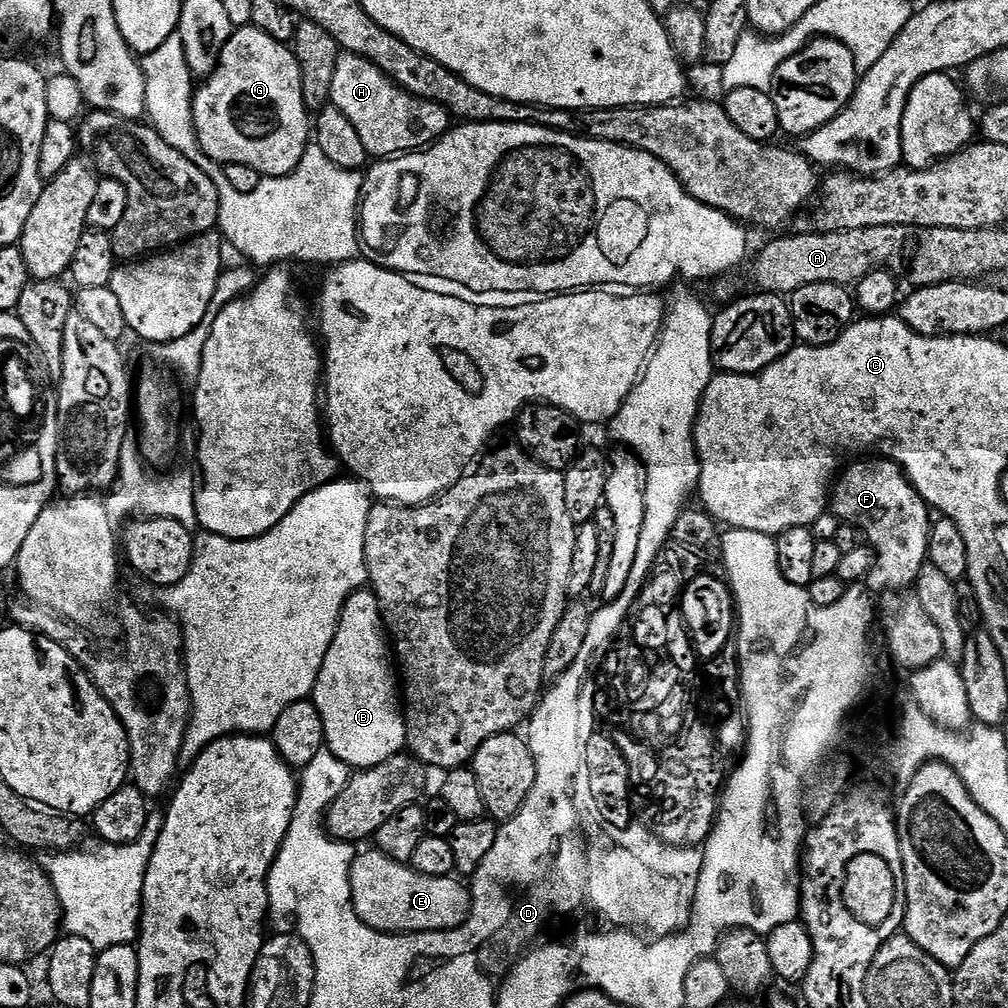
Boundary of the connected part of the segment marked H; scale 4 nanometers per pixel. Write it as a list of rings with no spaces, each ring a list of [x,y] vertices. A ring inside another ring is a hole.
[[[346,51],[336,58],[330,99],[331,107],[350,118],[350,126],[358,130],[358,138],[362,138],[362,146],[366,146],[372,158],[395,158],[421,151],[435,144],[450,128],[449,109],[445,105],[435,99],[412,96],[383,76],[366,58]]]

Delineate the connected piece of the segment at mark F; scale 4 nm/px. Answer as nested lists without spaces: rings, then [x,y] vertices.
[[[892,458],[880,459],[884,460],[860,460],[857,464],[850,465],[841,476],[839,473],[830,492],[830,512],[837,520],[845,524],[855,524],[863,535],[864,532],[868,535],[867,543],[870,545],[875,563],[878,565],[874,576],[877,576],[882,583],[889,584],[892,590],[908,590],[915,585],[919,572],[924,569],[928,559],[930,509],[920,497],[920,492],[904,475],[904,470],[899,463]]]

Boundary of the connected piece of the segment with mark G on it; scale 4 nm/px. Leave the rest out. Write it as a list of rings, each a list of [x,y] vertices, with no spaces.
[[[255,26],[233,31],[227,44],[219,49],[216,67],[201,84],[204,85],[201,88],[199,85],[195,89],[192,98],[193,122],[196,126],[197,140],[200,143],[201,150],[212,160],[219,161],[221,165],[241,163],[242,166],[253,167],[254,170],[260,172],[261,177],[290,175],[302,162],[304,148],[310,143],[310,116],[308,120],[308,112],[304,109],[306,93],[302,82],[302,74],[300,73],[300,64],[296,61],[295,51],[291,47],[285,46],[281,41],[275,40],[273,36],[268,36]]]

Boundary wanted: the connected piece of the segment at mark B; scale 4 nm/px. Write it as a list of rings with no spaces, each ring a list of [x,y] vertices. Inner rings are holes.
[[[371,590],[354,592],[344,603],[334,634],[334,642],[330,642],[330,650],[322,662],[322,670],[318,674],[310,699],[322,718],[327,751],[335,754],[342,762],[346,762],[349,769],[373,768],[386,762],[391,756],[399,756],[405,751],[408,731],[404,725],[402,700],[398,695],[398,676],[394,671],[390,636],[384,626],[384,616],[380,613],[380,599],[376,597],[375,592]]]

